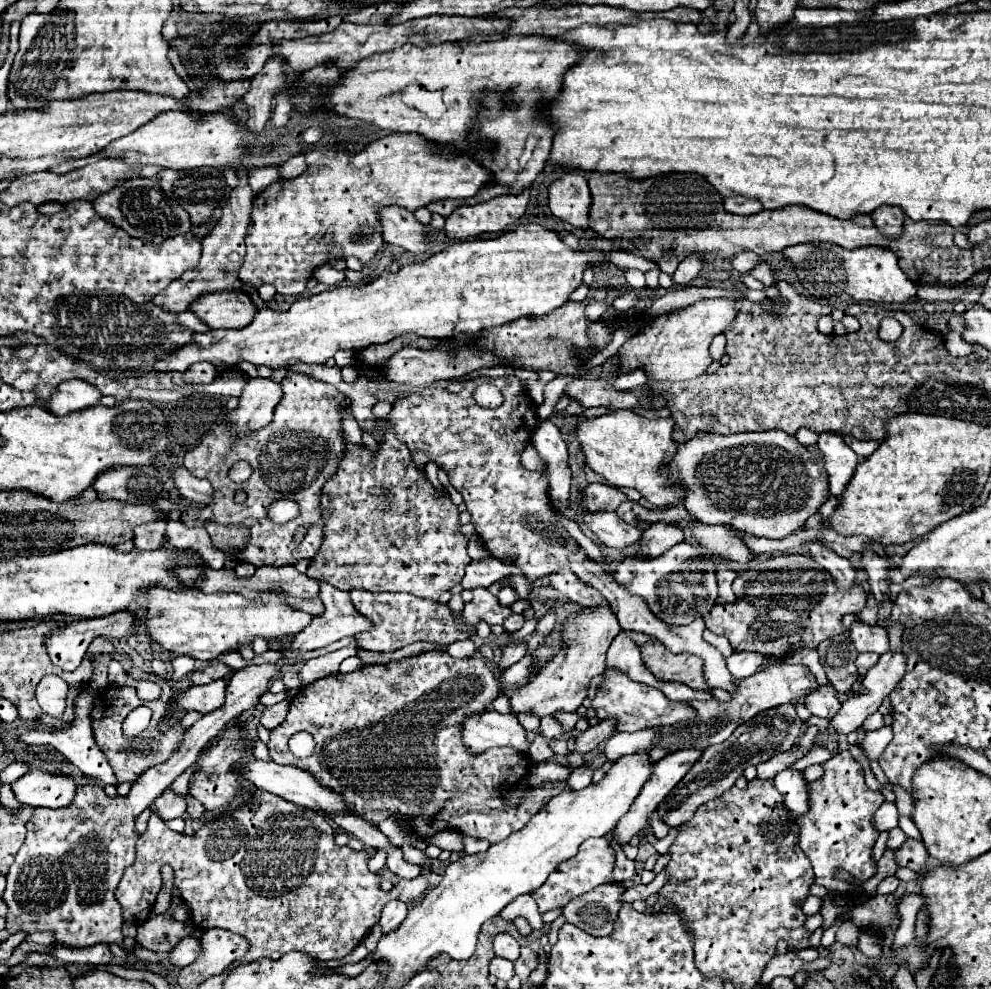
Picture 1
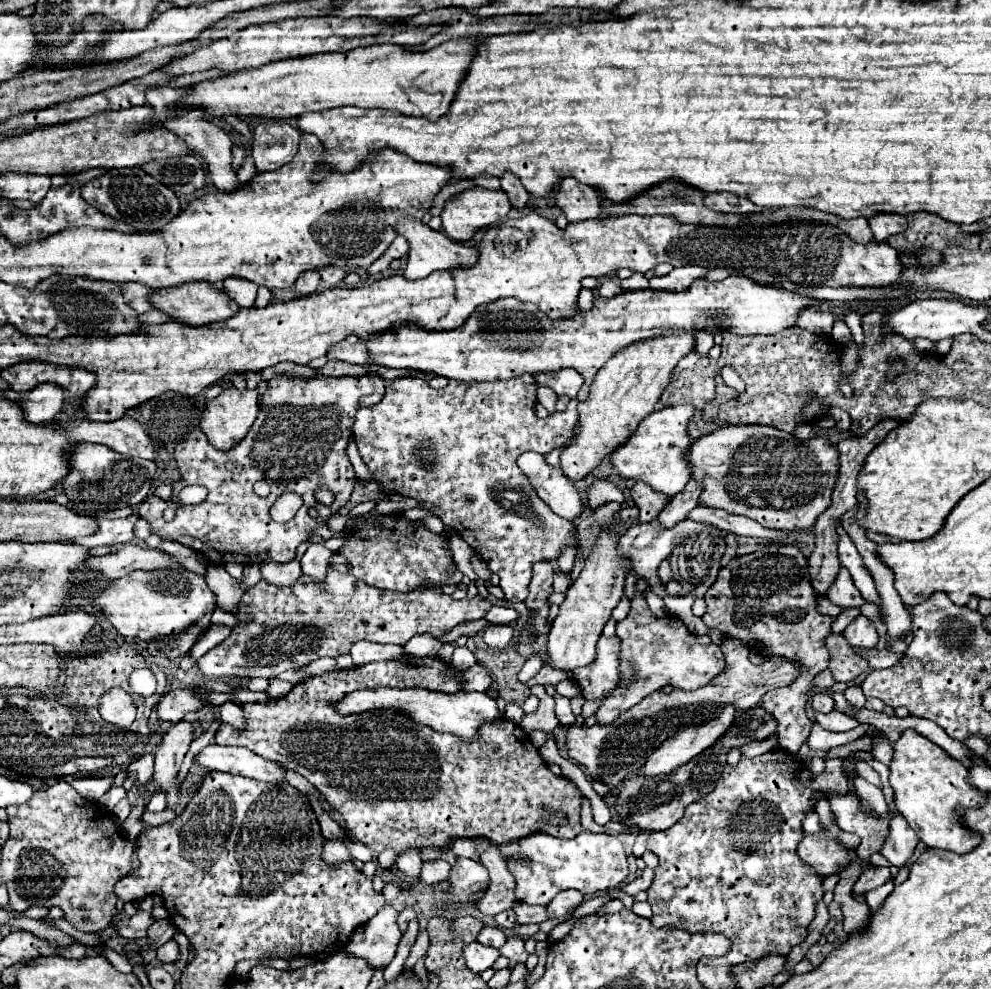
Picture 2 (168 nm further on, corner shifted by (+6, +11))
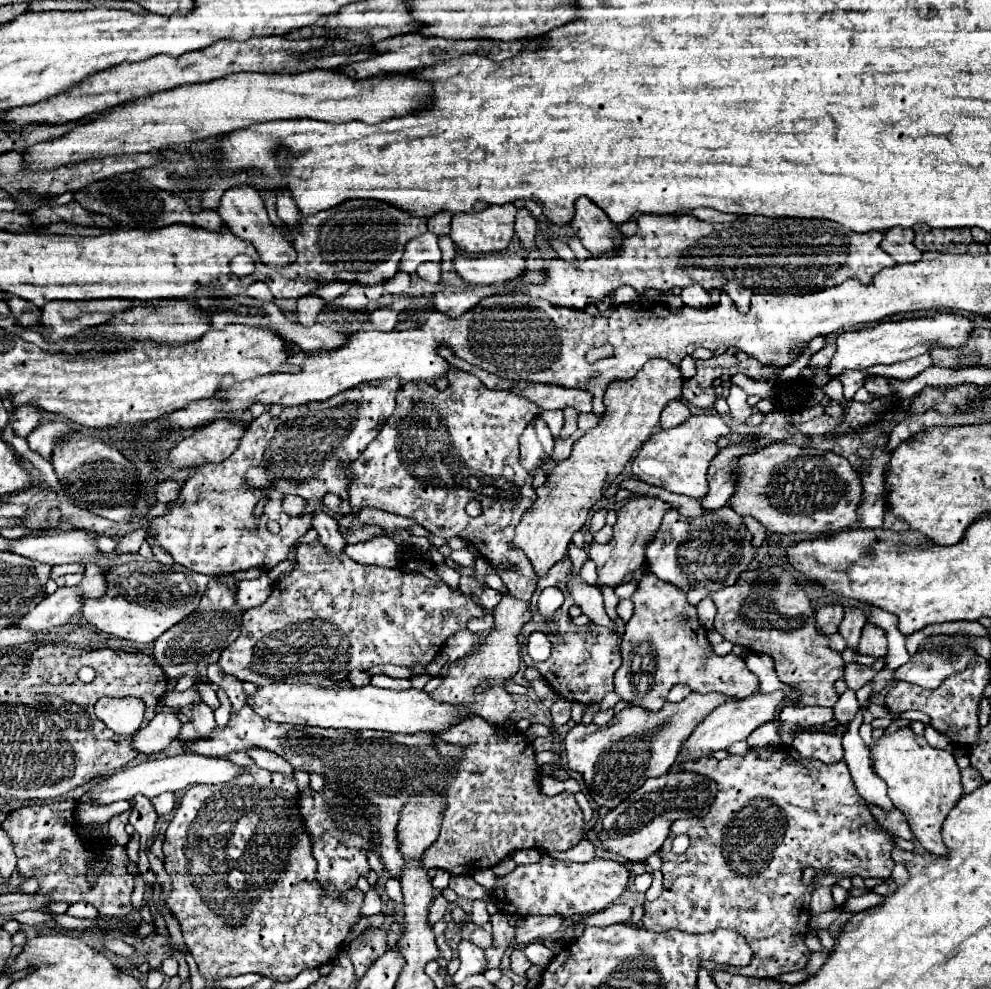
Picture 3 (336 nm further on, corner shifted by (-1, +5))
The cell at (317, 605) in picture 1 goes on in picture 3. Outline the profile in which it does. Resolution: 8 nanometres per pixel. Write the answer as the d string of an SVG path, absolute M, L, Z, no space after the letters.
M318 540L300 544L296 558L298 566L292 576L278 580L264 604L244 612L240 636L220 654L218 666L222 672L256 686L282 682L332 686L334 682L344 680L354 668L370 670L376 664L396 664L406 668L412 664L426 666L450 636L468 628L470 618L482 618L486 614L484 608L476 606L464 594L452 592L446 582L434 582L424 574L396 568L362 566L344 552L340 556L330 556Z

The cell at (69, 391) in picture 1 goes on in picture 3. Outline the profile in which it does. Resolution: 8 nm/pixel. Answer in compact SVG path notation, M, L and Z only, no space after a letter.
M24 404L24 406L16 408L10 424L18 436L26 438L40 424L40 410L32 408L32 404Z

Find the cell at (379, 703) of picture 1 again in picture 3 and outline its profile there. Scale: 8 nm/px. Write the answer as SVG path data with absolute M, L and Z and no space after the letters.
M244 706L236 716L230 718L228 726L216 728L210 738L198 740L194 744L186 744L196 754L206 756L228 756L232 752L248 752L250 748L262 748L268 752L274 752L282 756L294 770L302 772L316 772L324 776L326 782L338 782L346 786L354 786L360 792L360 798L364 798L376 812L378 812L378 832L376 832L376 848L380 850L380 858L384 862L384 868L390 876L400 876L404 870L404 860L400 852L398 832L396 824L400 820L400 812L404 804L412 798L412 794L420 794L426 788L432 790L444 790L446 808L442 812L442 828L438 834L438 840L424 852L420 866L424 870L430 868L442 868L450 874L472 874L470 870L478 868L492 868L506 856L510 856L516 850L524 848L536 848L546 852L564 852L574 848L582 838L586 838L586 820L584 814L574 798L572 792L560 792L556 796L546 796L540 786L540 772L536 764L536 752L530 744L530 740L518 732L518 730L506 730L504 726L486 724L480 720L480 716L474 716L470 720L460 722L456 728L452 728L448 734L442 734L444 742L460 746L464 756L454 762L444 756L438 756L438 746L434 740L434 732L424 734L392 734L384 730L334 730L334 728L316 728L316 726L292 726L292 724L276 724L270 720L264 720L262 716L256 716L252 708Z

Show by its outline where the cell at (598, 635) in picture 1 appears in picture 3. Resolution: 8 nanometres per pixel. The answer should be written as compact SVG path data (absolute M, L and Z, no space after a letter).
M640 496L640 498L632 498L628 500L620 510L618 510L618 522L614 524L614 536L608 544L598 544L598 542L590 542L588 544L588 556L590 560L596 562L598 568L598 588L602 590L604 586L620 586L624 582L624 578L628 574L634 574L634 570L638 570L644 562L644 544L654 536L654 532L658 530L664 512L670 510L670 504L664 504L658 498L650 498L650 496Z

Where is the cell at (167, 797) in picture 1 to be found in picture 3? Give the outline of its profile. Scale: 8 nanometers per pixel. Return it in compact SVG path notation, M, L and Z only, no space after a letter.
M204 702L194 706L192 726L194 728L186 728L186 730L182 730L182 736L178 736L178 740L182 744L190 744L192 740L204 740L204 736L210 736L214 732L214 728L216 728L214 710L210 706L206 706Z

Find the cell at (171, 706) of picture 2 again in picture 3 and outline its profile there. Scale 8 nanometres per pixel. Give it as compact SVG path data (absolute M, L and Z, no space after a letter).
M168 710L168 712L158 712L146 728L138 730L132 738L132 746L138 752L144 754L154 754L164 750L174 738L178 738L182 728L180 716L176 710Z

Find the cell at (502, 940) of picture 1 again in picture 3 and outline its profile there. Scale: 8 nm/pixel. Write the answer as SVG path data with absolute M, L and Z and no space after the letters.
M478 928L472 936L470 936L470 942L472 944L476 944L476 946L480 946L482 950L488 950L490 946L492 946L492 934L488 932L488 930L484 930L484 928Z

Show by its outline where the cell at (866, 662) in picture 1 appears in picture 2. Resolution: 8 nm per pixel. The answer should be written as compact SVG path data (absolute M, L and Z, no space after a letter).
M865 650L861 652L863 658L869 658L871 668L891 668L901 662L901 654L891 652L891 650Z

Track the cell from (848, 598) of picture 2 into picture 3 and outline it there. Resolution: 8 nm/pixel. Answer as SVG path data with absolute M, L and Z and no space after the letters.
M850 606L850 608L844 610L844 620L842 620L838 632L848 640L848 646L854 648L854 650L856 650L856 646L858 646L860 632L862 632L864 624L866 624L866 614L864 614L862 608Z

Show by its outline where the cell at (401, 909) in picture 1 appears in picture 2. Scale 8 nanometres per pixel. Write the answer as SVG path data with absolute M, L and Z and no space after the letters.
M383 906L365 926L363 932L353 934L345 950L351 956L365 958L371 970L383 970L395 958L401 942L397 928L397 912L391 906Z

